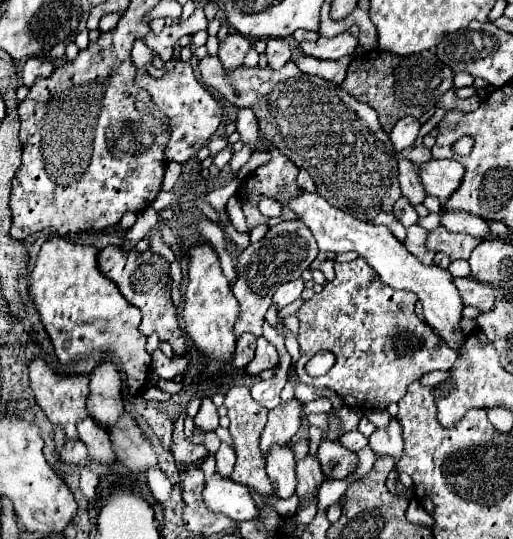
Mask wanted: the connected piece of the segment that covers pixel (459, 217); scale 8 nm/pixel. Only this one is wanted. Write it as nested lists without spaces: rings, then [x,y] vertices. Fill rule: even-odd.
[[[444,212],[442,214],[442,226],[448,228],[450,232],[464,232],[472,234],[480,240],[490,238],[490,228],[488,222],[484,222],[478,216],[470,216],[466,212]]]

